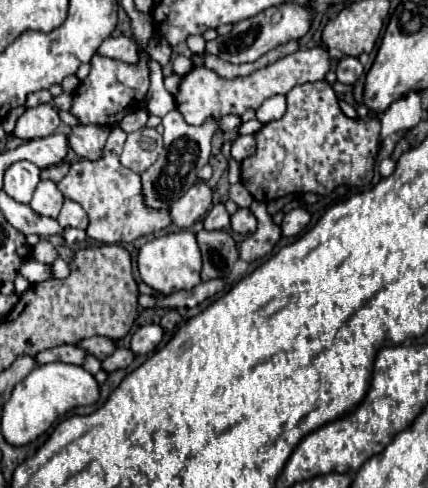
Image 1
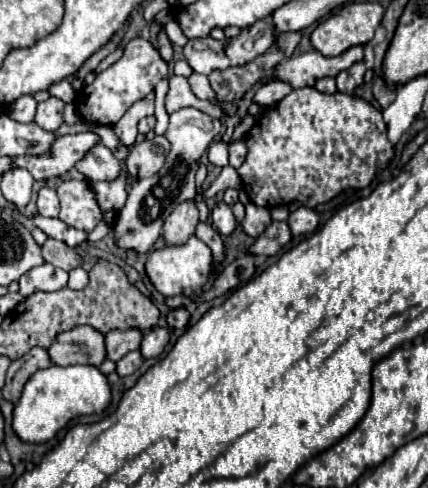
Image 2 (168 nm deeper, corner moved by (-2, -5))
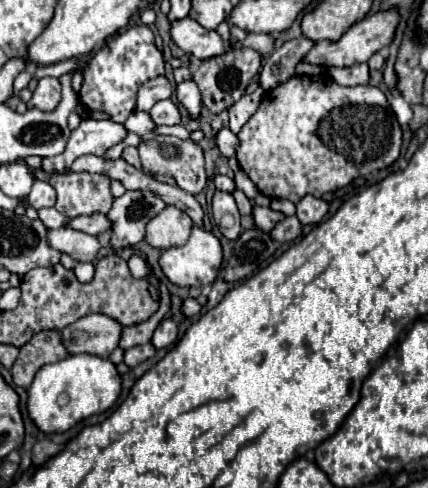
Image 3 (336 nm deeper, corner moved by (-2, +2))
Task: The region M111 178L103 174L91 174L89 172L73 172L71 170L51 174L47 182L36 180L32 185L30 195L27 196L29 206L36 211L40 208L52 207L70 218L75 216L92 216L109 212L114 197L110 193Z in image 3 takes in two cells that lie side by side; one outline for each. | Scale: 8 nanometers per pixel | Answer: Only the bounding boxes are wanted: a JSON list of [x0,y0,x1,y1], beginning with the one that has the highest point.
[[47,172,114,218],[27,179,57,211]]

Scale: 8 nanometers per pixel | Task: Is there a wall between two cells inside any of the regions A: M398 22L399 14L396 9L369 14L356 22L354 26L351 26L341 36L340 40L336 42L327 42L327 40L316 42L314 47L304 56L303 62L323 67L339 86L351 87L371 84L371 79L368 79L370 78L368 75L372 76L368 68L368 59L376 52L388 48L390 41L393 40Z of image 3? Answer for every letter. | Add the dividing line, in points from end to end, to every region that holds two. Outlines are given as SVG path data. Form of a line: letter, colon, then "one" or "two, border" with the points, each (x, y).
A: two, border (367, 63), (330, 66), (325, 70)

